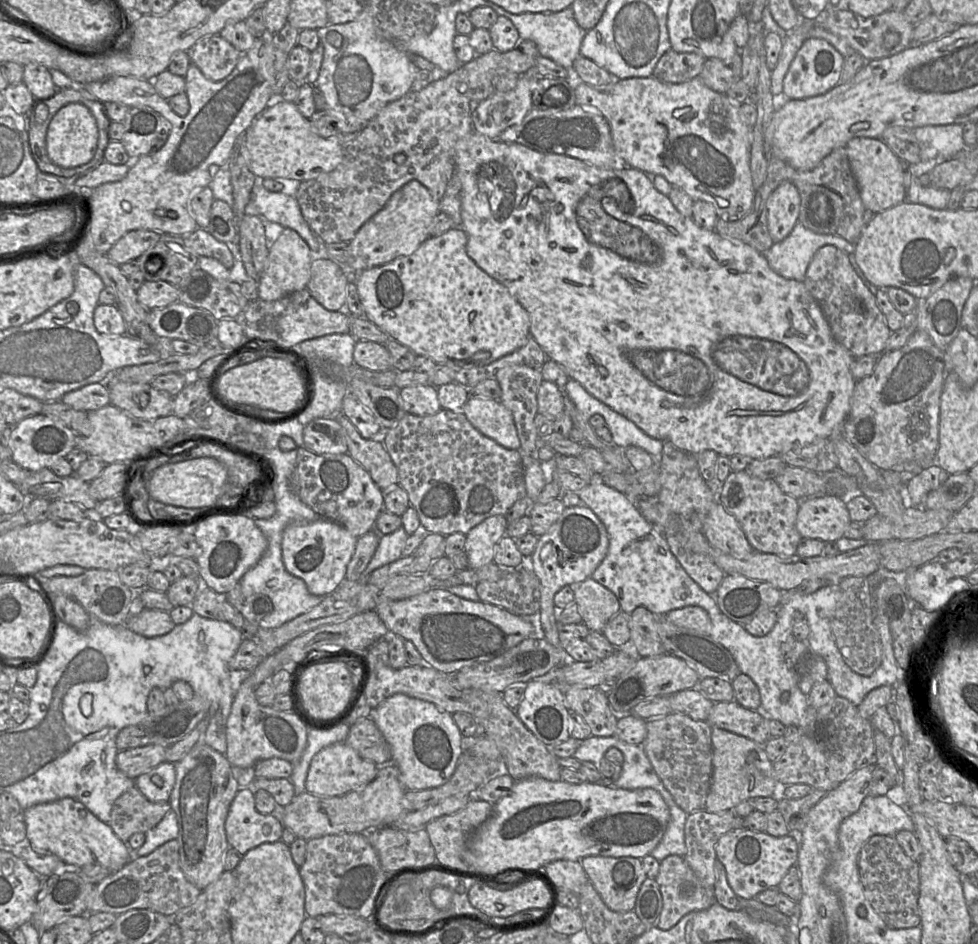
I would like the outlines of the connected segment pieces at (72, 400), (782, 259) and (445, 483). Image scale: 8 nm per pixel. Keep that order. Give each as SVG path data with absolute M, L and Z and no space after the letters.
M105 382L92 383L66 393L61 401L75 410L90 412L110 404Z
M797 222L784 240L774 243L763 255L775 273L803 282L814 254L825 245L833 245L846 254L855 251L855 245L844 238L815 233Z
M442 408L438 413L428 416L417 416L407 413L395 426L383 432L381 441L399 471L399 485L406 490L409 496L410 506L417 511L421 523L421 532L436 533L443 536L459 532L466 535L473 527L488 517L505 515L516 501L526 498L522 453L520 449L507 449L493 439L486 437L469 422L462 411L451 411Z

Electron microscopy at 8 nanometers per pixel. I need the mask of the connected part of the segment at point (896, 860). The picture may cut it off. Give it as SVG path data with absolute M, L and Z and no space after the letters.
M872 836L860 850L858 869L867 900L889 928L921 926L919 864L904 852L894 836Z

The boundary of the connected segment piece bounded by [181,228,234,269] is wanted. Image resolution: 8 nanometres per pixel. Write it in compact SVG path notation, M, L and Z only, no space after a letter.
M197 228L189 235L181 235L185 245L197 256L213 257L226 268L234 266L234 255L229 244L218 241L206 229Z

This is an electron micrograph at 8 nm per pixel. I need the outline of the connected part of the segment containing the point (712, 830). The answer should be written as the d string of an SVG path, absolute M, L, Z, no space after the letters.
M705 809L690 813L686 818L684 859L706 888L714 888L715 847L719 838L733 829L734 818L730 810L710 813Z

